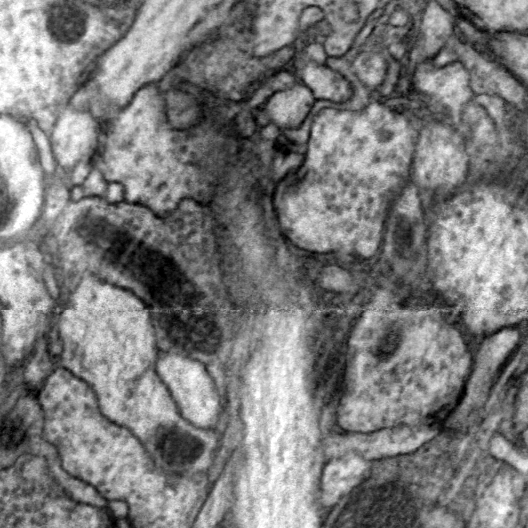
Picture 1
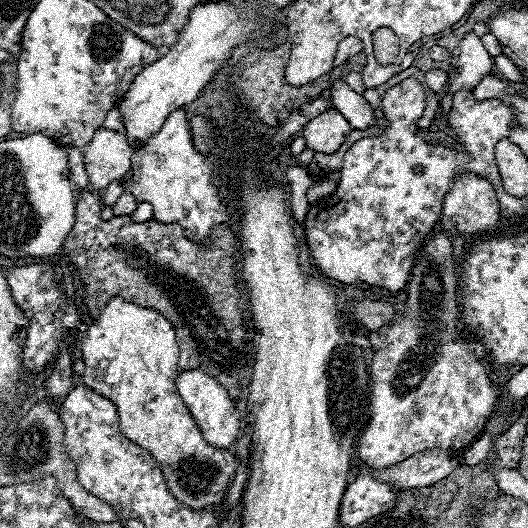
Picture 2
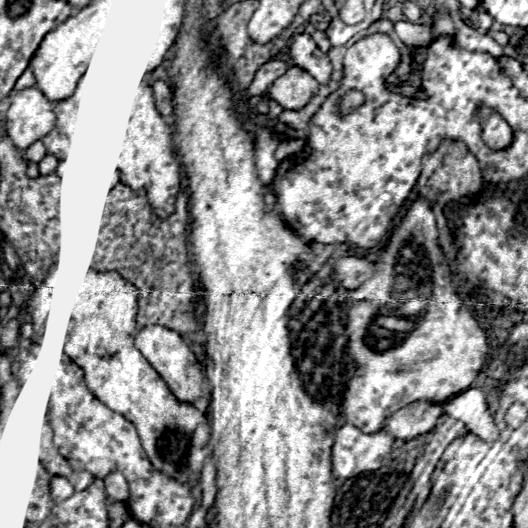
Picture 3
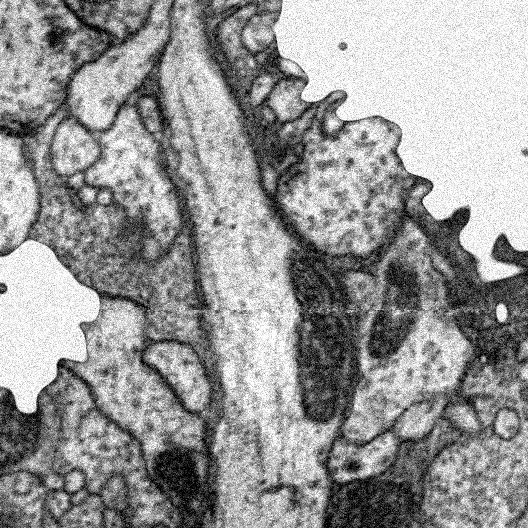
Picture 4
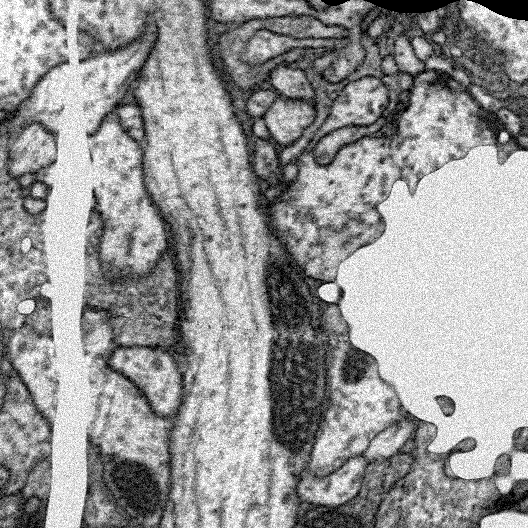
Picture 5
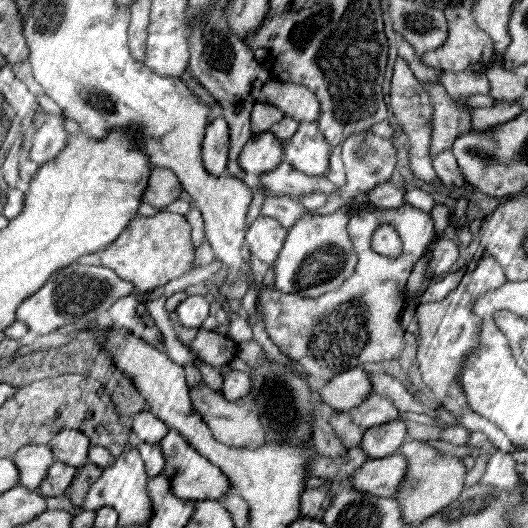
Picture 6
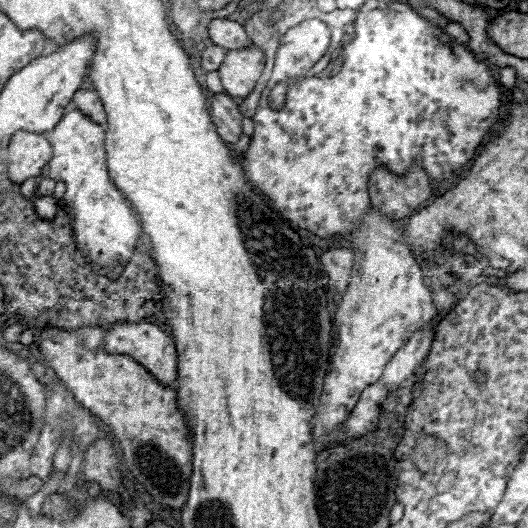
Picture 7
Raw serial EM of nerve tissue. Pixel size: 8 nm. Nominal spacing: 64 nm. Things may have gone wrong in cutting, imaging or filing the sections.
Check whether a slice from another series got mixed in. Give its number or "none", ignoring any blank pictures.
6

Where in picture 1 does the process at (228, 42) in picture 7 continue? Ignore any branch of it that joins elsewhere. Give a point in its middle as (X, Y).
(328, 85)

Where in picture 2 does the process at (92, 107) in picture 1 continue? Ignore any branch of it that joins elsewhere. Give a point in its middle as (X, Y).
(113, 122)

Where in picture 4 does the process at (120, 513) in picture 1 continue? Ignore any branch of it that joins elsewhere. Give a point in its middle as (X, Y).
(114, 494)

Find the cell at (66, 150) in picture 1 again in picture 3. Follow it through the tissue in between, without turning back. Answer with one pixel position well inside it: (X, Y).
(30, 117)

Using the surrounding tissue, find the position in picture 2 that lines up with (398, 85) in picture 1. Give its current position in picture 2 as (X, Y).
(434, 119)

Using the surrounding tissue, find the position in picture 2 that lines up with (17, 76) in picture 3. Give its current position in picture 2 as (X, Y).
(97, 120)

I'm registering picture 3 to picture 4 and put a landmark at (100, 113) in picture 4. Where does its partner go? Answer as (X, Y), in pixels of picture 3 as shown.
(57, 87)

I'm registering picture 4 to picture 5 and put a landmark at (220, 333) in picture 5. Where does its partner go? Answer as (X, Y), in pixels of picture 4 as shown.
(237, 317)

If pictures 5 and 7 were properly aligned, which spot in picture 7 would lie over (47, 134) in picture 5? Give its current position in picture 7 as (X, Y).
(38, 130)

